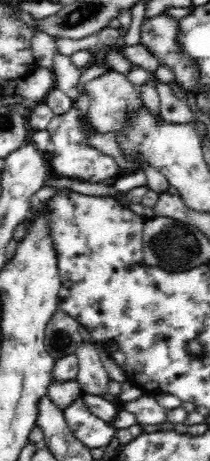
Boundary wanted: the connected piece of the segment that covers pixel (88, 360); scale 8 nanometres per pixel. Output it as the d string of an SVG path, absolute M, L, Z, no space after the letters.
M89 338L76 348L79 368L76 382L82 391L82 396L93 395L104 398L108 394L111 378L108 376L94 341Z

